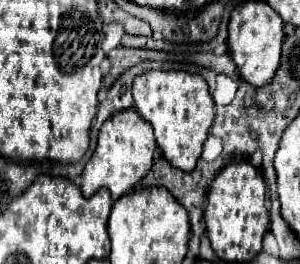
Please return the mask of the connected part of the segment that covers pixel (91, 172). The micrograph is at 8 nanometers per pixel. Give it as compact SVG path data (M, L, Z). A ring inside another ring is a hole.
M124 109L124 113L112 113L98 133L98 147L82 173L82 195L92 197L100 187L110 189L112 197L122 197L130 187L134 187L152 167L156 151L156 139L152 125L148 125L136 109Z

